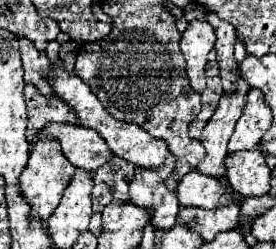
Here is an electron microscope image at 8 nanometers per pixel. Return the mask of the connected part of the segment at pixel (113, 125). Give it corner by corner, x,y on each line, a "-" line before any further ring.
58,62
58,66
56,66
56,70
54,70
54,68
50,70
48,80
50,80
50,84
52,84
52,90
60,96
60,100
64,100
64,102
78,114
80,124
86,126
86,128
94,128
94,130
106,140
106,144
110,146
110,150
112,150
116,156
120,156
120,158
132,162
132,164
138,166
138,168
158,168
158,166
164,164
166,156
170,154
166,140
158,140
158,138
150,136
146,130
138,128
136,124
118,122
116,118
112,118
112,116
104,110
104,106
100,104
100,100
96,98
96,94
94,94
76,74
66,72
66,70
60,66
60,62

